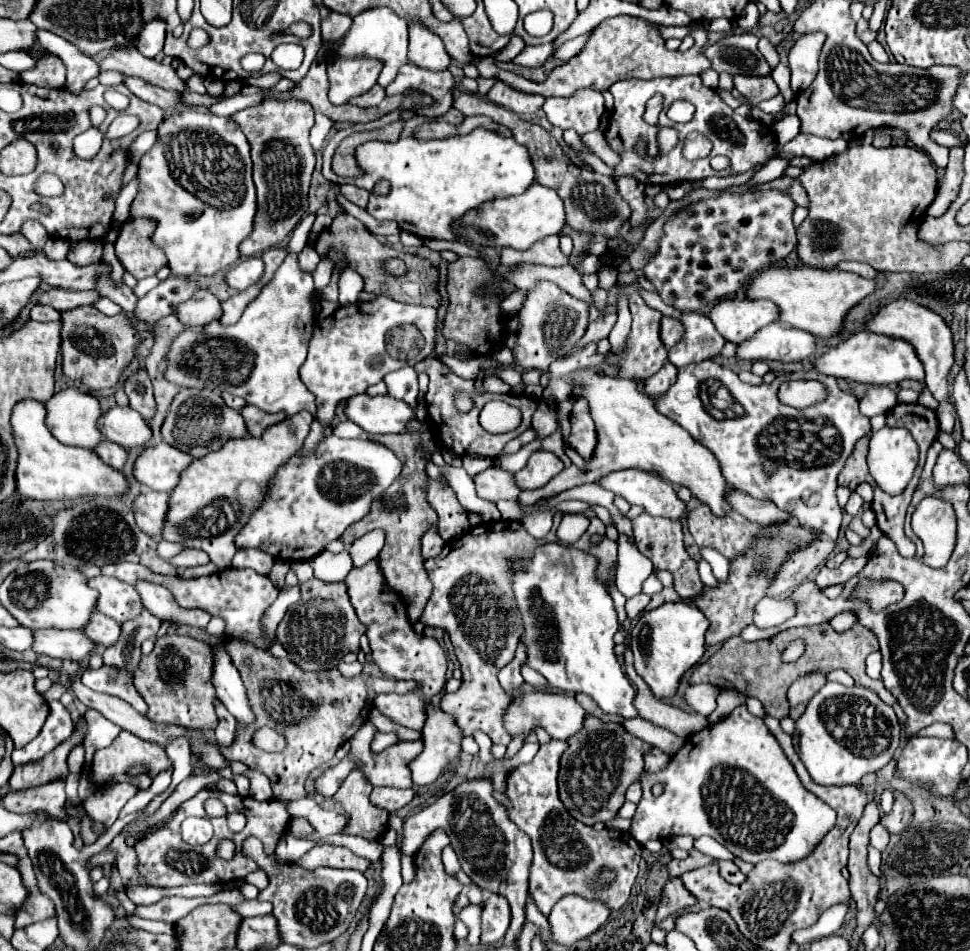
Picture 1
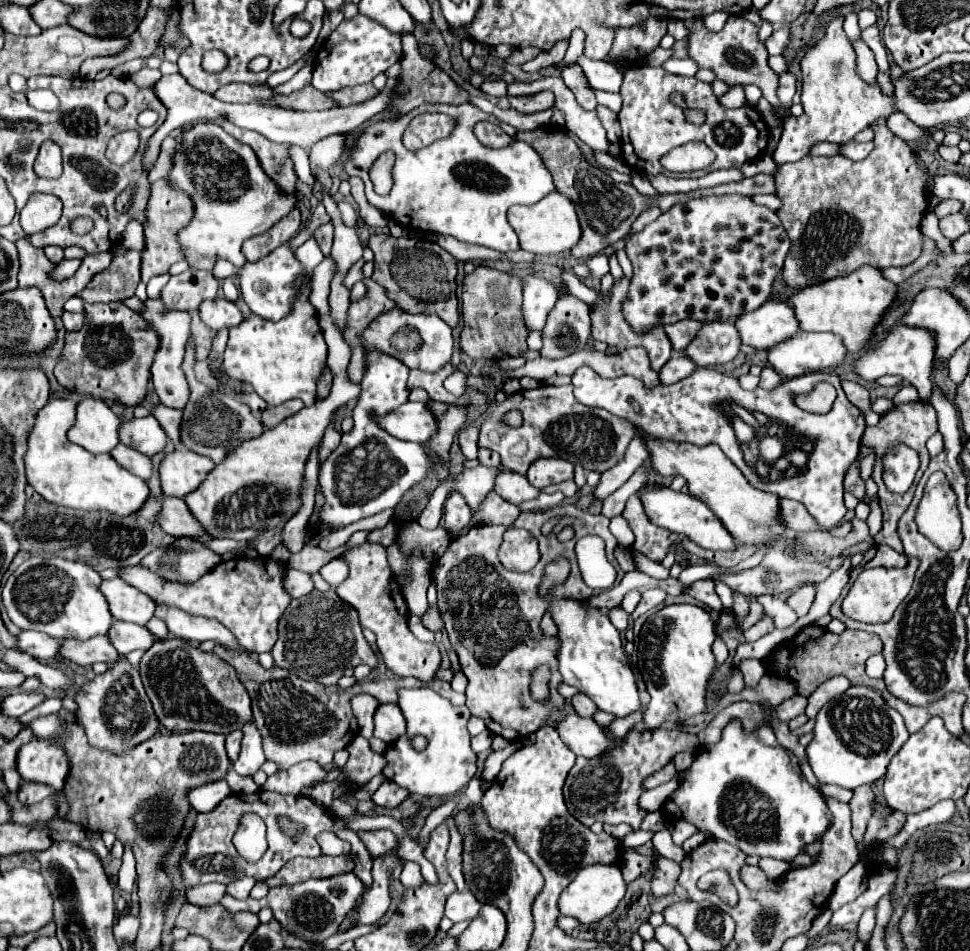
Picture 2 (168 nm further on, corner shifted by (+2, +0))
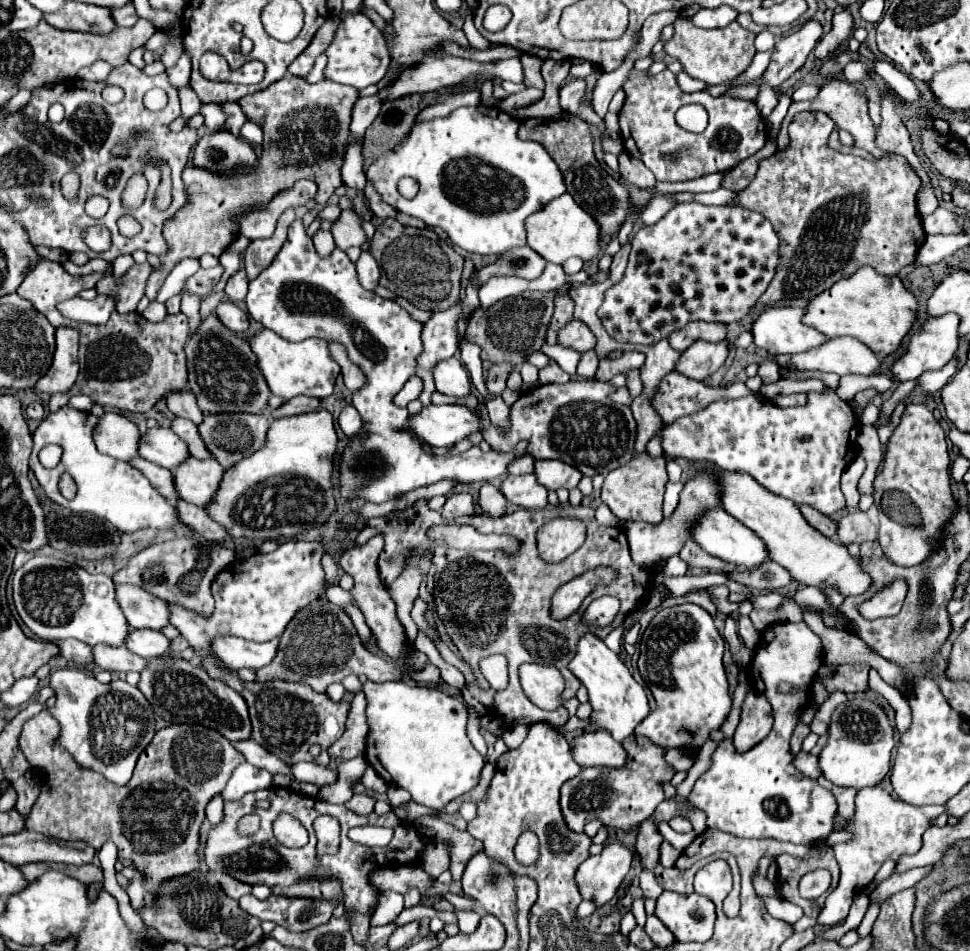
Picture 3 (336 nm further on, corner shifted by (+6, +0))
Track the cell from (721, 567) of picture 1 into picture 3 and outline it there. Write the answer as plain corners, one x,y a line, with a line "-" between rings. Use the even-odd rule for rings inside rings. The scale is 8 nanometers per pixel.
737,615
737,627
739,627
739,637
743,639
745,647
753,651
757,647
757,641
759,639
755,637
755,627
753,627
751,619
745,617
745,615

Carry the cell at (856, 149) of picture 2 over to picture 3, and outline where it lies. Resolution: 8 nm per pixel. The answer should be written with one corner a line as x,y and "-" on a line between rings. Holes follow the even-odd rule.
885,89
881,107
883,107
883,111
881,111
881,113
883,113
883,123
881,123
881,127
879,127
879,131
877,131
877,137
875,137
877,147
883,149
883,151
889,151
889,153
899,153
899,155
903,155
903,157
911,163
911,167
915,169
917,177
921,179
919,191
925,189
925,187
931,183
929,173
925,171
921,159
919,159
919,157
915,155
915,151
913,151
911,135
909,135
905,123
901,121
899,113
897,113
897,109
895,109
895,95
889,93
889,89

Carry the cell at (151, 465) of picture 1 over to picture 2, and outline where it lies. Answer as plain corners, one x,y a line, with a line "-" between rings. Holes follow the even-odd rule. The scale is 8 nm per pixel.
175,449
167,453
161,461
161,487
165,495
185,497
199,483
203,483
205,475
215,467
215,463
203,455
197,455
187,449

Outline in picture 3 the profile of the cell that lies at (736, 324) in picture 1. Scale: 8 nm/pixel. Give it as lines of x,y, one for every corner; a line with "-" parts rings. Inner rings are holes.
767,307
751,327
753,343
771,355
803,353
819,347
827,337
801,323
805,309
799,307

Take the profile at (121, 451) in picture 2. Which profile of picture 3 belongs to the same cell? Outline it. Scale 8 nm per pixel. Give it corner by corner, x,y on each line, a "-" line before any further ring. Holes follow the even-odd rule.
141,457
137,459
131,459
129,465
133,465
135,469
139,469
151,483
153,487
167,499
177,499
177,493
175,493
175,487
173,487
173,473
169,469
163,469
159,465
153,465
151,461
145,461

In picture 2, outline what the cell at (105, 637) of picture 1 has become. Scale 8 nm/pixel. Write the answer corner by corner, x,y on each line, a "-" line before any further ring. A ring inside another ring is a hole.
125,621
113,623
109,631
109,639
113,647
119,651
119,655
127,655
135,649
147,651
155,643
155,637
147,631
147,627
137,623
125,623

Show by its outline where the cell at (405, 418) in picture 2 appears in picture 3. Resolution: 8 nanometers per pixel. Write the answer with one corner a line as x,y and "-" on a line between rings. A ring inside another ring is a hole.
427,405
407,419
409,431
433,449
447,449
481,429
481,417
463,405

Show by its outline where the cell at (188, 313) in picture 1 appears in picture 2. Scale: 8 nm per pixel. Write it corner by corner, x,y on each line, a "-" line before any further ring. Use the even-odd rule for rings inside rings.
227,299
203,301
199,305
199,313
201,313
203,323
215,331
219,331
223,327
227,327
227,329
237,327
243,321
243,313
239,311
239,307

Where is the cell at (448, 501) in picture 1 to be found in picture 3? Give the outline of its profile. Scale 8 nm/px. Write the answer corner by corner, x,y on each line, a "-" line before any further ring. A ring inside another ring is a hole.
469,493
451,495
441,511
443,519
447,519
447,521
463,517
463,515
473,515
473,513
475,513
475,503
473,503
473,497

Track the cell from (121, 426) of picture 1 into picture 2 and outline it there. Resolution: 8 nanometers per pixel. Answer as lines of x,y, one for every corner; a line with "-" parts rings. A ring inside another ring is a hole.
153,415
123,423
119,431
119,439
123,445
137,449
139,453
149,455
149,457
163,453
167,445
167,435

